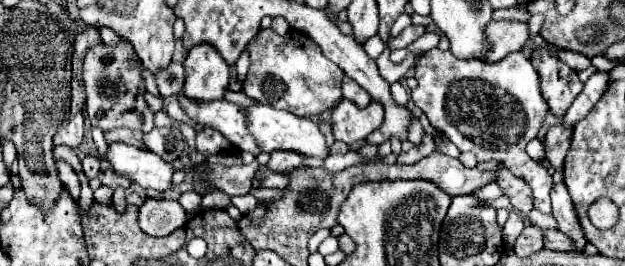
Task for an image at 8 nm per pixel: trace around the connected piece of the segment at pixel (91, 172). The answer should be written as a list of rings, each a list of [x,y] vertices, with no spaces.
[[[86,155],[86,157],[82,159],[82,167],[84,167],[84,173],[86,173],[88,179],[96,177],[96,173],[98,173],[98,169],[100,169],[100,157]]]

